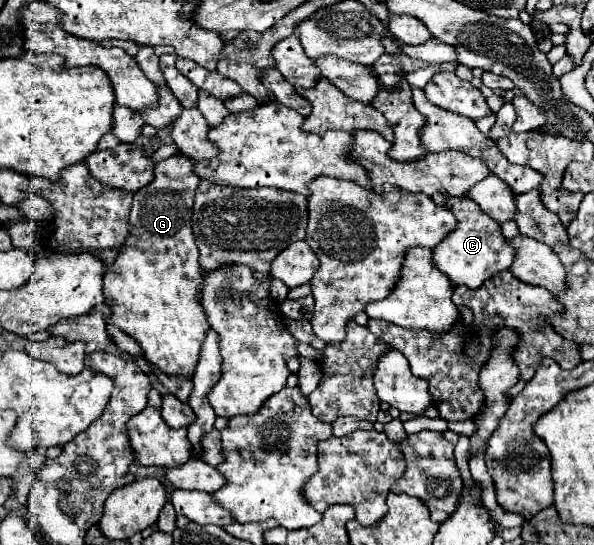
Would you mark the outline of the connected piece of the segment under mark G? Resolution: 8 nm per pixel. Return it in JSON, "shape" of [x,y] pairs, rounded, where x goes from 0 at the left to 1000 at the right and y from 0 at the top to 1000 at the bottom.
{"shape":[[[293,283],[269,294],[259,305],[259,330],[226,356],[219,385],[219,433],[195,481],[185,488],[175,510],[175,539],[185,550],[189,580],[178,583],[182,594],[209,606],[239,639],[242,657],[266,679],[296,694],[323,694],[327,668],[337,653],[343,617],[354,602],[347,576],[333,554],[333,528],[340,517],[340,495],[333,484],[333,455],[323,433],[323,374],[337,327],[327,316],[327,297],[313,283]]]}

